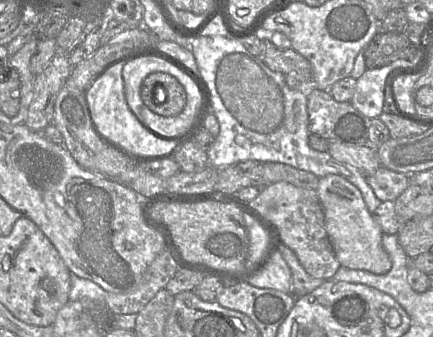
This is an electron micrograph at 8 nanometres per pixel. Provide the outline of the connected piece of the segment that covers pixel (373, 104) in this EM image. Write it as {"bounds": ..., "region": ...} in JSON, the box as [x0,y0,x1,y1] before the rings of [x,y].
{"bounds":[350,59,411,118],"region":[[[399,59],[380,68],[366,69],[356,80],[350,103],[367,118],[378,118],[384,112],[384,91],[389,75],[397,68],[411,65],[411,61]]]}

